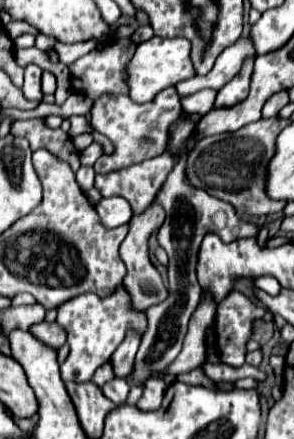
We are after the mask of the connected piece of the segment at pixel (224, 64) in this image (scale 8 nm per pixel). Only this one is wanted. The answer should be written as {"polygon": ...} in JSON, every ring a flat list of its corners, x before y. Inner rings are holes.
{"polygon":[[239,39,237,43,233,43,231,47,227,47,215,61,213,69,207,75,201,77,193,77,187,81,177,83,176,90,181,97,193,95,201,89,215,89,219,91,225,83,229,83,233,79,233,75,241,69,241,63,247,55,255,55,253,45,249,39]]}

